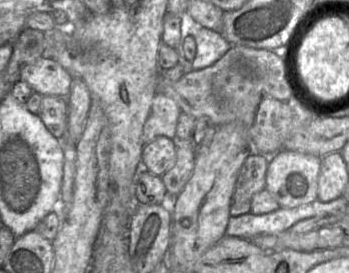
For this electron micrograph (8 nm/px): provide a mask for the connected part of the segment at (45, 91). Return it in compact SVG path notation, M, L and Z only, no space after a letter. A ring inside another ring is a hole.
M40 57L22 68L20 80L26 82L33 92L42 96L67 98L71 91L73 76L54 59Z

